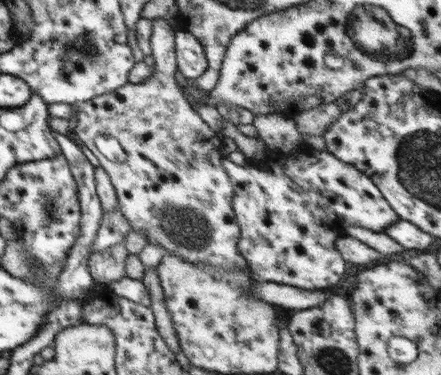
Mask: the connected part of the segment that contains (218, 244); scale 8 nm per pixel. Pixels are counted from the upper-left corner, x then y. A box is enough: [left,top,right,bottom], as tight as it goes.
[74,18,249,271]

